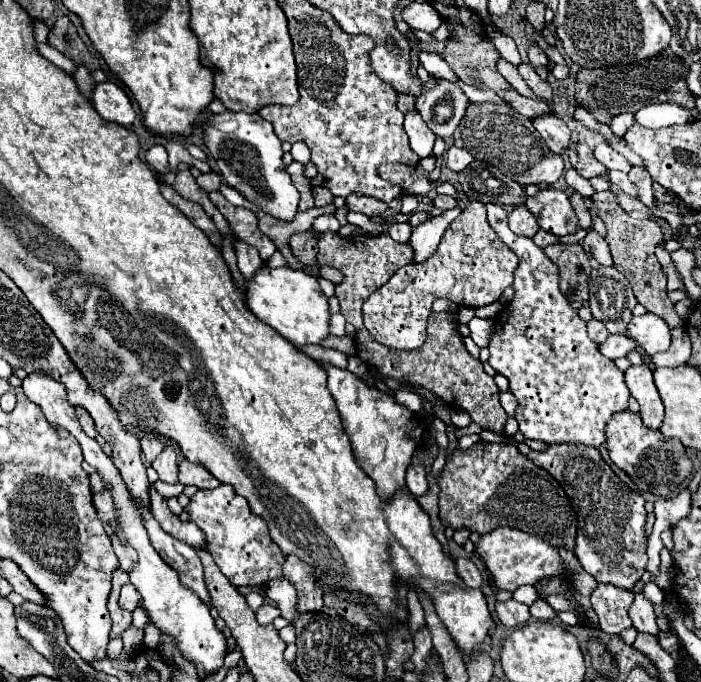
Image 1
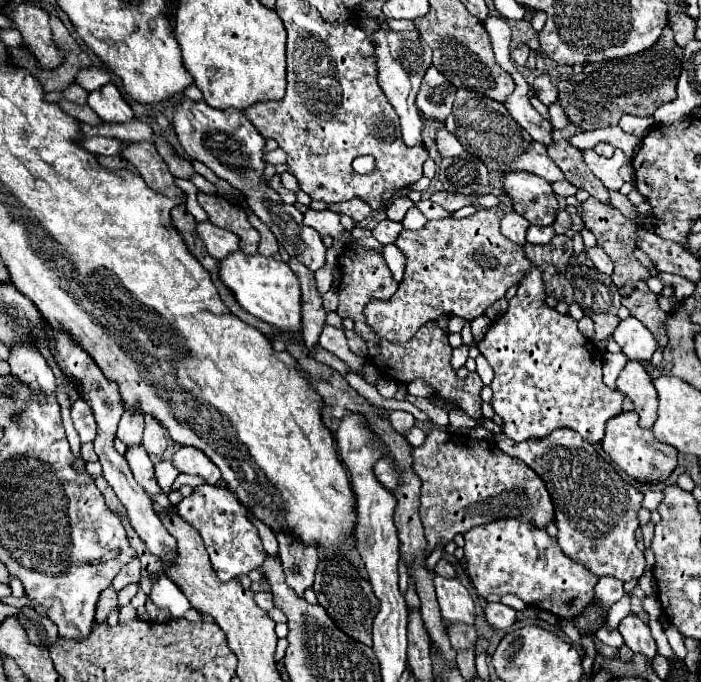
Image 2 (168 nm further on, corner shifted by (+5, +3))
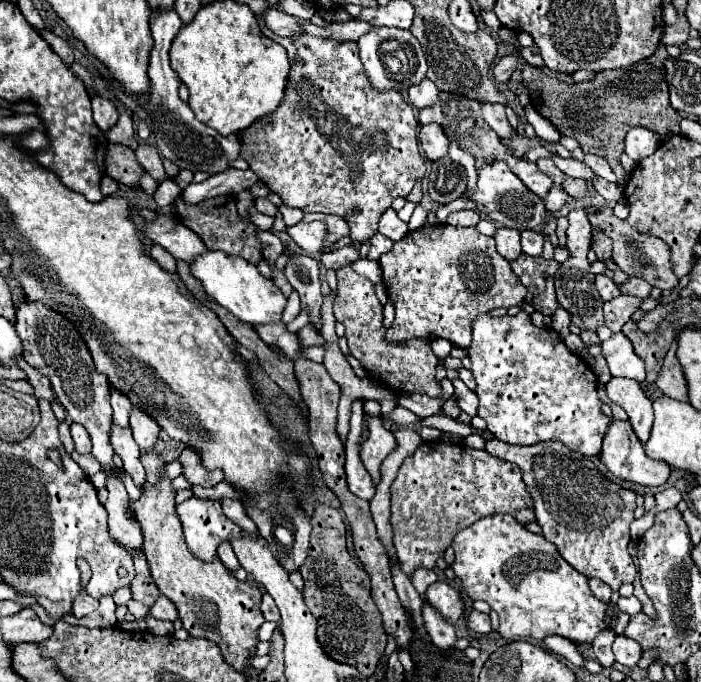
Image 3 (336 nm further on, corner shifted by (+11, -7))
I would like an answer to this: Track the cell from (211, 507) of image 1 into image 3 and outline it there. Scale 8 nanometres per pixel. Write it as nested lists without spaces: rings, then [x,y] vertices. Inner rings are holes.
[[[190,498],[176,506],[184,526],[184,538],[190,552],[202,562],[212,562],[218,556],[218,546],[226,540],[242,536],[242,530],[224,516],[218,500]]]

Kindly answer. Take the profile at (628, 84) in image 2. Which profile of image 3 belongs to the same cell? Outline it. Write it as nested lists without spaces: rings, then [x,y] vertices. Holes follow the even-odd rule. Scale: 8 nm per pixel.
[[[660,42],[656,52],[630,66],[620,70],[602,70],[592,80],[580,84],[558,82],[546,72],[524,64],[522,82],[530,88],[532,106],[540,110],[544,118],[548,118],[556,130],[564,136],[574,138],[580,148],[588,154],[598,154],[608,160],[614,174],[618,176],[618,184],[626,182],[626,172],[620,166],[620,154],[624,152],[624,136],[628,128],[646,126],[658,132],[660,136],[670,136],[680,132],[682,116],[670,106],[668,84],[666,84],[666,68],[664,60],[668,60],[666,46]]]

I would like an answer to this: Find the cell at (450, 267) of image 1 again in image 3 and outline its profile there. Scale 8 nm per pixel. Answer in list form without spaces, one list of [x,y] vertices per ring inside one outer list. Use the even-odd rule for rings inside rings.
[[[422,226],[394,242],[392,250],[380,256],[380,266],[396,308],[396,318],[386,330],[390,344],[410,338],[446,338],[454,346],[466,348],[476,316],[494,308],[520,306],[526,296],[526,288],[512,272],[510,262],[498,254],[494,238],[480,234],[474,226]]]

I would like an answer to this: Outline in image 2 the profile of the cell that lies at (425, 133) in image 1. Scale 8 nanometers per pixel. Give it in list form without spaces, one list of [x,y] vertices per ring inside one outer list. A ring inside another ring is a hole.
[[[378,28],[372,34],[372,46],[374,46],[374,62],[376,62],[376,70],[378,70],[378,84],[400,116],[404,142],[408,146],[414,146],[420,142],[420,130],[422,130],[422,120],[420,120],[414,100],[416,100],[416,94],[420,88],[420,82],[432,64],[432,50],[430,50],[430,46],[426,46],[426,42],[422,42],[422,38],[416,30],[394,32],[394,30]]]

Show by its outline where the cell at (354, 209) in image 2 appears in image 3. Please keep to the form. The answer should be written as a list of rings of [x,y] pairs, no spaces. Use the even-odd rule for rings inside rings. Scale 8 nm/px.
[[[306,214],[306,220],[324,220],[328,224],[328,244],[334,244],[342,236],[350,234],[350,228],[346,220],[340,216],[328,216],[328,214]]]

